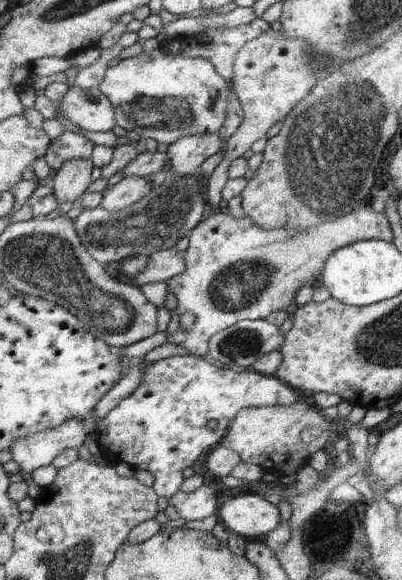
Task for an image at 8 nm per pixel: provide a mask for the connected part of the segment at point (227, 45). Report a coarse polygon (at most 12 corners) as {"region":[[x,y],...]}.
{"region":[[261,18],[175,36],[165,55],[210,60],[231,81],[236,54],[268,30]]}

